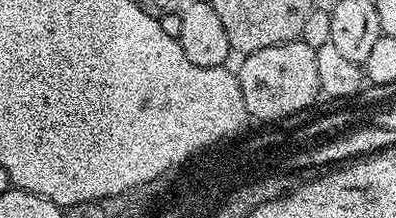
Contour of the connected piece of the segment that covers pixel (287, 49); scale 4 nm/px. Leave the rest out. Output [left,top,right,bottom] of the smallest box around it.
[236,40,320,121]

